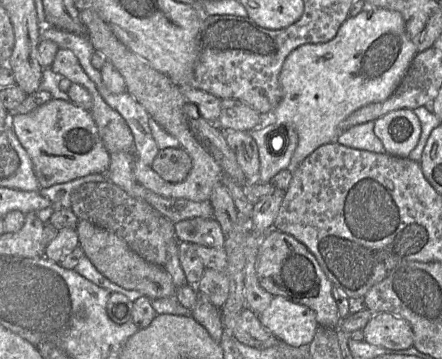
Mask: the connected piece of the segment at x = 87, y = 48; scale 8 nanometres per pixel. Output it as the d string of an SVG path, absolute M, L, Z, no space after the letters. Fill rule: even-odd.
M44 26L41 29L40 39L51 40L55 42L59 48L71 50L99 91L103 80L100 70L94 68L91 64L91 57L95 49L86 35L78 35L51 26Z

